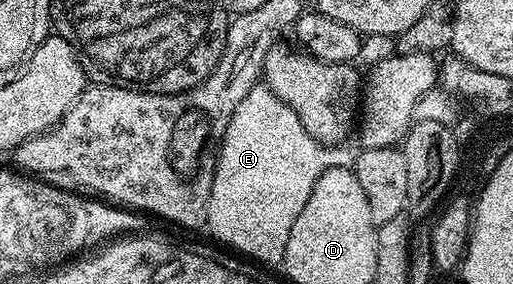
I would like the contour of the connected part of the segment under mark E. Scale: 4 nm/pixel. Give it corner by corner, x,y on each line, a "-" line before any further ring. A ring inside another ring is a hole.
266,83
255,85
249,94
245,94
241,106
233,112
233,118
225,130
215,158
213,186
209,194
209,206
205,221
206,231
216,236
220,245
250,258
263,266
282,265
285,254
285,242
289,242
289,230
293,230
293,222
297,222
297,214
305,210
305,202
313,194
317,180
325,170
345,168
352,163
352,153
346,152
343,146
328,146
317,142
301,126
301,118
287,103

